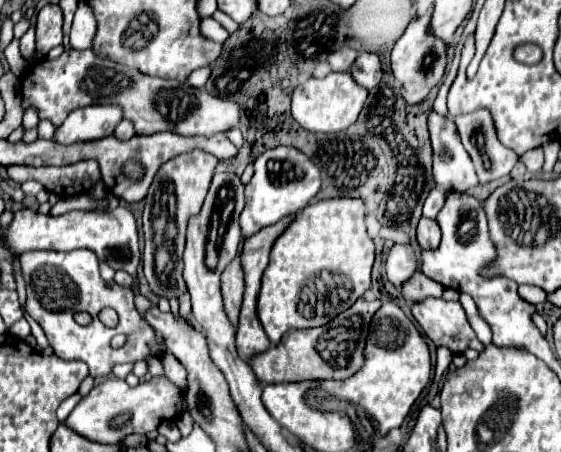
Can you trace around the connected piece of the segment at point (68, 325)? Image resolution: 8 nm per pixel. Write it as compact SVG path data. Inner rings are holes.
M75 249L69 253L59 251L33 251L21 255L21 269L27 283L27 303L29 315L43 327L55 355L61 359L79 359L89 365L91 377L105 377L119 363L137 363L151 357L161 357L165 353L165 341L153 333L153 327L141 319L133 303L133 291L119 287L115 281L103 281L99 275L99 261L93 251ZM113 307L119 313L119 325L109 329L99 321L99 311ZM73 311L91 313L93 321L83 327L75 323ZM115 335L127 335L129 347L113 349L111 339Z

